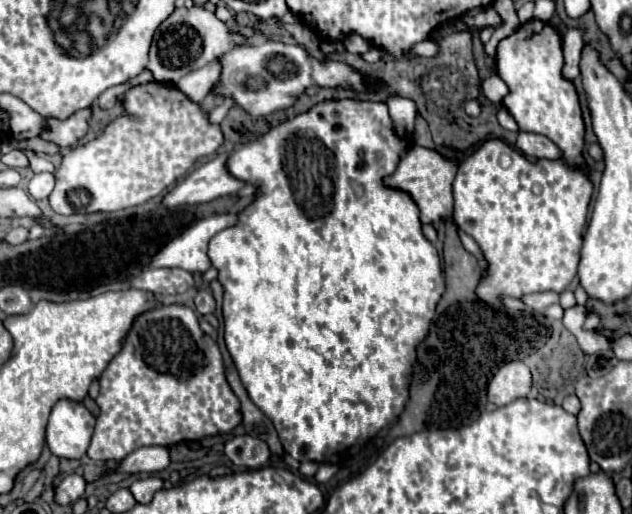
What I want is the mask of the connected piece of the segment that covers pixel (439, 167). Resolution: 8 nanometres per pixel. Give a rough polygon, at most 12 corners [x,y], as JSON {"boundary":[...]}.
{"boundary":[[414,144],[386,184],[420,220],[454,222],[458,160]]}

